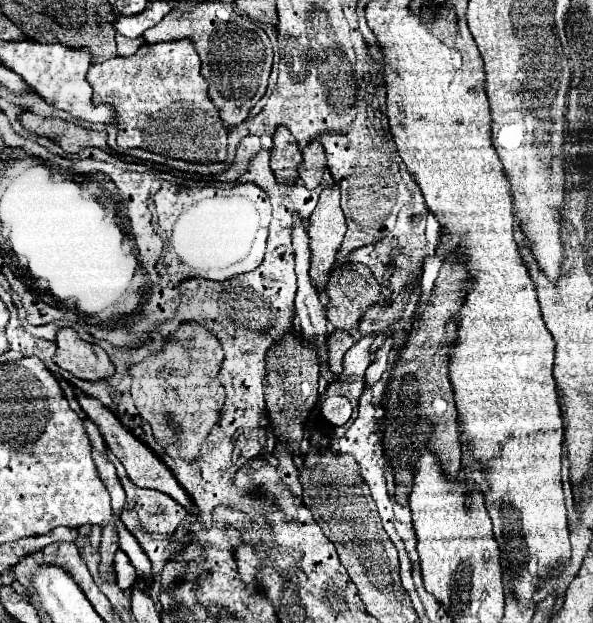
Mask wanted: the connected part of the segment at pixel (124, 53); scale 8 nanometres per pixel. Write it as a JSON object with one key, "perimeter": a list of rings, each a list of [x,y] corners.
{"perimeter":[[[116,35],[116,43],[118,43],[118,55],[120,57],[128,57],[128,55],[134,55],[146,41],[144,41],[144,37],[126,39],[122,35]]]}

